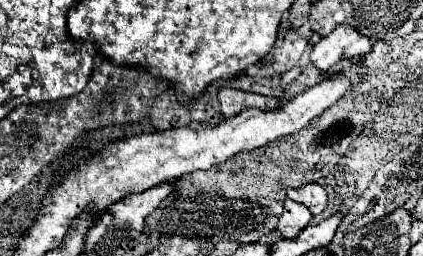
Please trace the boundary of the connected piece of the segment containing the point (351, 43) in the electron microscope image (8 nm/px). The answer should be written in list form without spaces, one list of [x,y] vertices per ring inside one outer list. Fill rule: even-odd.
[[[341,24],[329,36],[321,38],[319,44],[313,46],[311,62],[319,70],[327,72],[339,60],[363,56],[363,54],[371,52],[371,48],[373,48],[373,44],[371,44],[371,40],[367,36],[363,36],[357,30],[353,30],[353,26]]]

